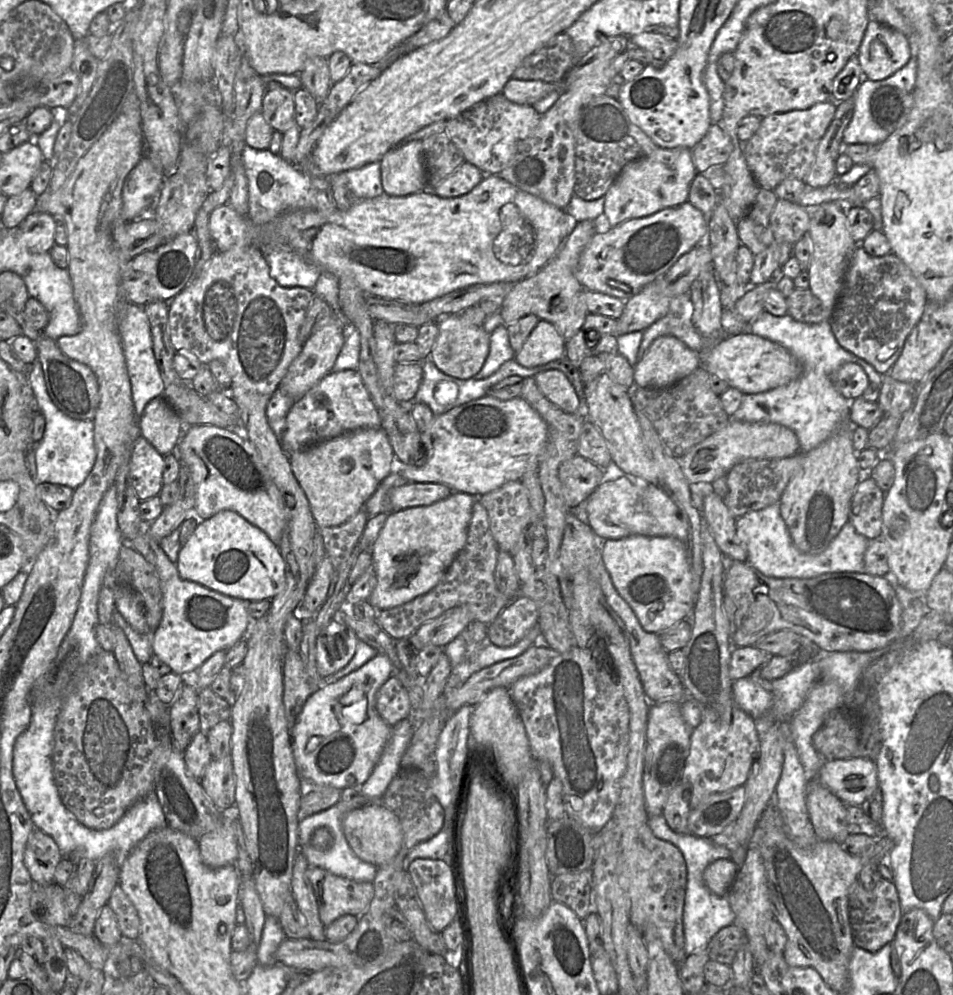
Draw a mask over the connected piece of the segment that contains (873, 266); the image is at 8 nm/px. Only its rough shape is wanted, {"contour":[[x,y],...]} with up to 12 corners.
{"contour":[[858,244],[829,320],[887,374],[927,302],[893,253]]}

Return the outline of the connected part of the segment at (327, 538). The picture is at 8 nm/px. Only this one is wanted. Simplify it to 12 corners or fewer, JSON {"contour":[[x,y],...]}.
{"contour":[[363,507],[319,529],[335,574],[350,557],[369,516]]}

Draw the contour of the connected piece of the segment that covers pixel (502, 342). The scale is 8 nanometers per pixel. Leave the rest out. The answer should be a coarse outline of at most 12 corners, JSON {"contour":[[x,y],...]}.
{"contour":[[506,325],[490,333],[489,354],[474,378],[484,379],[515,358]]}

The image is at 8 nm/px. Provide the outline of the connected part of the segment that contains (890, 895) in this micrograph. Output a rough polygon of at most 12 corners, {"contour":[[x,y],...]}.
{"contour":[[895,883],[850,889],[854,944],[877,952],[902,917]]}

